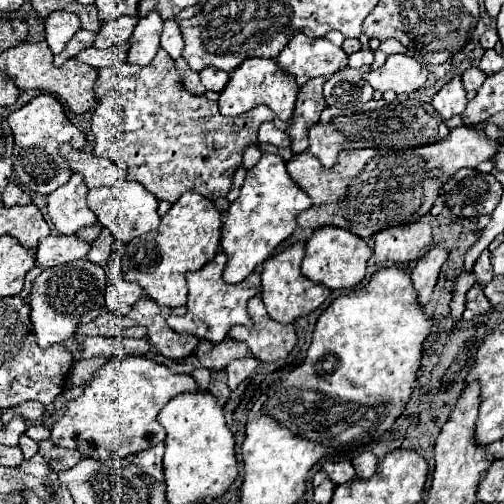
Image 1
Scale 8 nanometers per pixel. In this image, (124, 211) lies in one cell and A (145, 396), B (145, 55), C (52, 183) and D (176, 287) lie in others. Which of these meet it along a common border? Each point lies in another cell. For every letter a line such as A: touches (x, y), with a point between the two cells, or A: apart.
A: apart
B: apart
C: apart
D: touches (145, 232)

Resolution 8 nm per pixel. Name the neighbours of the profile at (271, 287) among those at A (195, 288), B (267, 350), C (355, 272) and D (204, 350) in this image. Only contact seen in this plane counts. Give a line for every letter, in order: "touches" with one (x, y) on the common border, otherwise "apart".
A: touches (260, 284)
B: touches (269, 315)
C: touches (307, 276)
D: apart

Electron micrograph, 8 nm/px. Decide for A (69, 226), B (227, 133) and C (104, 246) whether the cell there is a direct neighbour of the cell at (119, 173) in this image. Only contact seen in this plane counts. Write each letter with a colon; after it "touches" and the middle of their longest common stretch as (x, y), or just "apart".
A: touches (83, 179)
B: touches (113, 162)
C: apart

